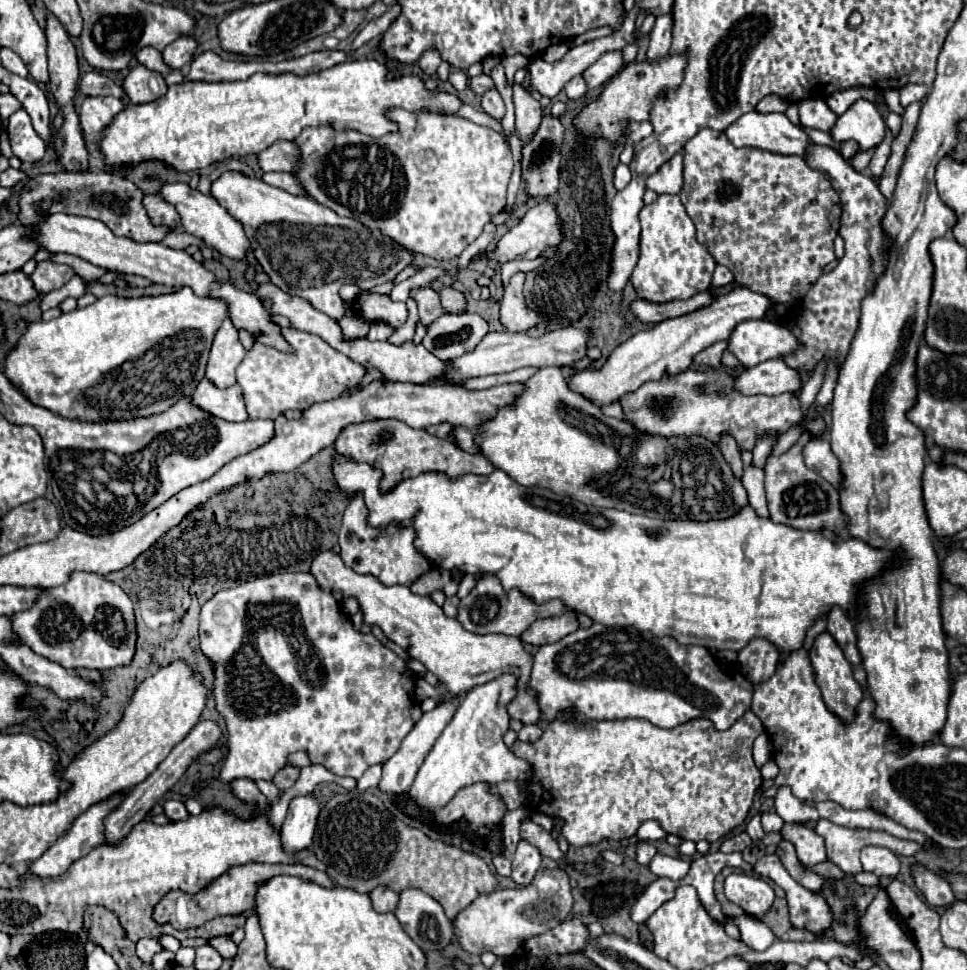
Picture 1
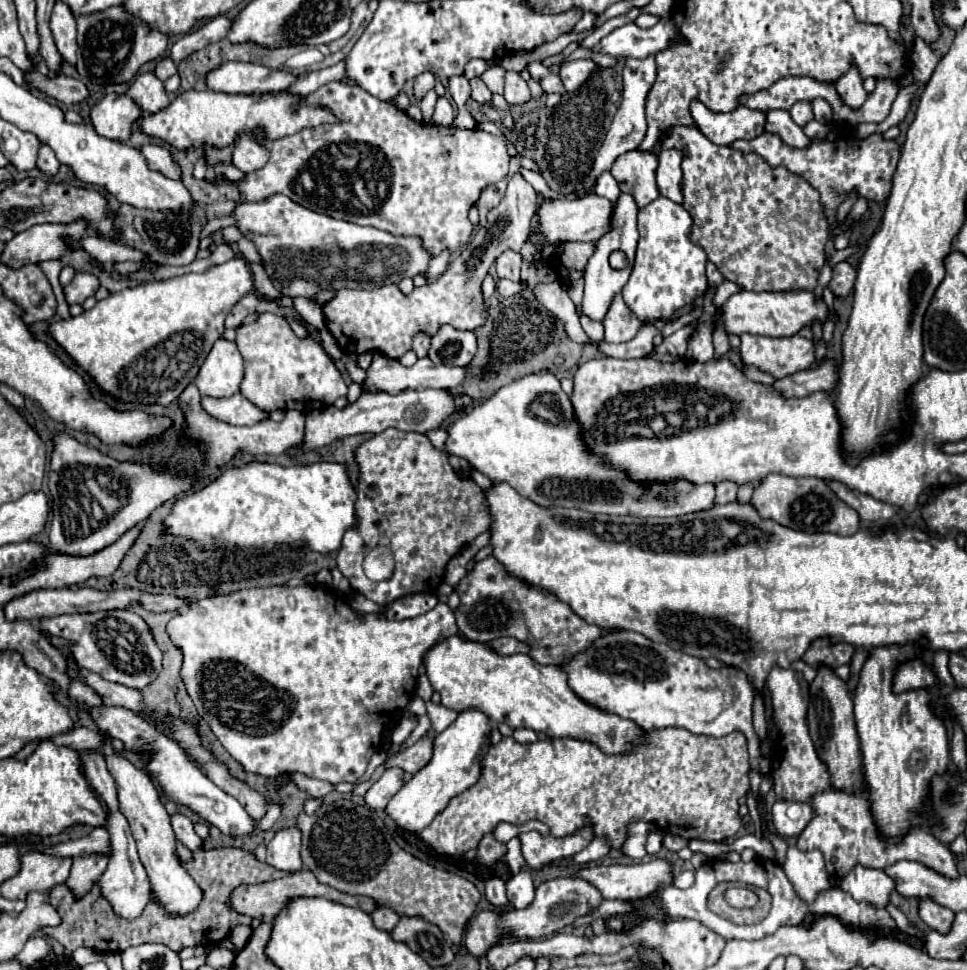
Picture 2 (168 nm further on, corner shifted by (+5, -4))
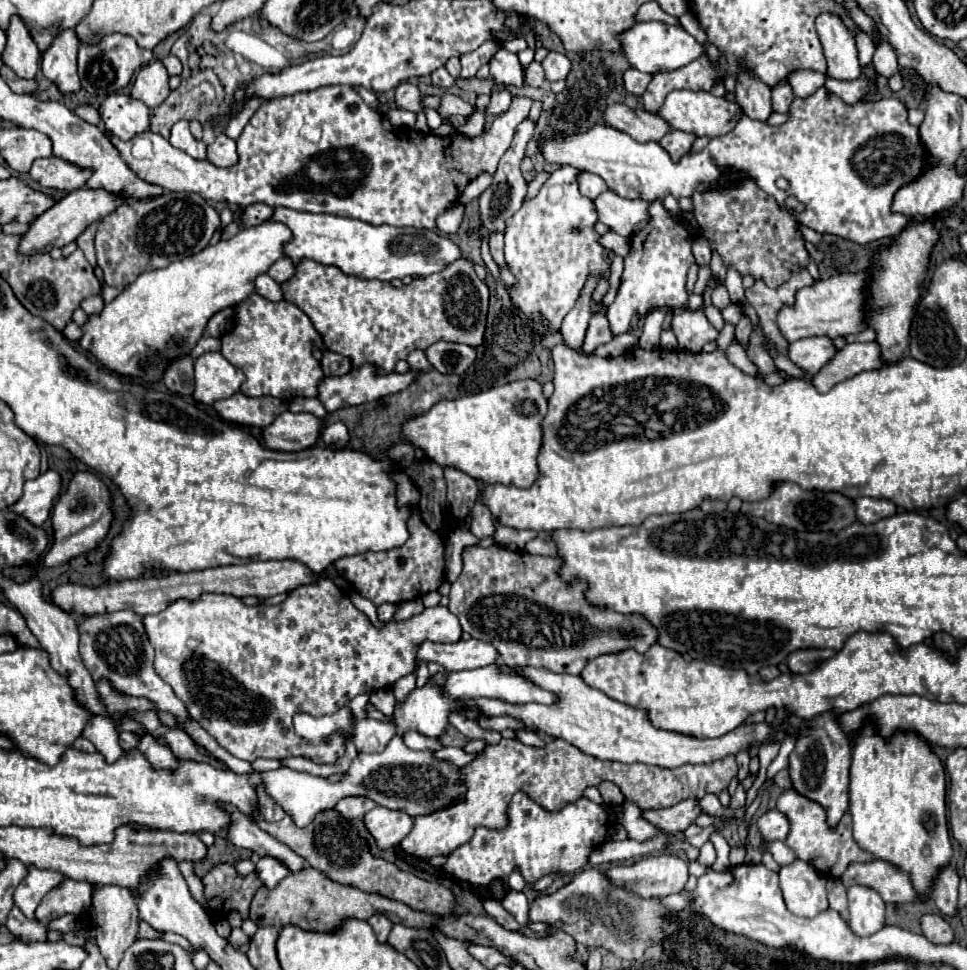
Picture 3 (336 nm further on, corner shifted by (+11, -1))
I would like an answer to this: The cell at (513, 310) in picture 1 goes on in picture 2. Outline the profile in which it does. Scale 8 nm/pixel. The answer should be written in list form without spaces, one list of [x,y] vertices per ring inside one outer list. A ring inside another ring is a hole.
[[[514,250],[502,252],[496,260],[498,276],[500,278],[510,278],[514,282],[520,282],[520,266],[522,266],[522,256]]]

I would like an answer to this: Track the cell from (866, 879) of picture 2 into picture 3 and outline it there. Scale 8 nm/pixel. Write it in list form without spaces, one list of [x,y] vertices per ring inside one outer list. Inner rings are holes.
[[[866,885],[848,887],[848,911],[848,923],[856,935],[868,937],[884,927],[884,901]]]

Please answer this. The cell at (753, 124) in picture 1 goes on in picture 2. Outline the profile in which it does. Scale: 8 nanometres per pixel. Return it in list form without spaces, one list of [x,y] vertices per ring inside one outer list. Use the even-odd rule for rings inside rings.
[[[700,100],[690,102],[690,116],[694,118],[696,128],[718,146],[728,146],[734,140],[750,140],[764,132],[764,112],[738,106],[732,112],[714,112],[706,108]]]

